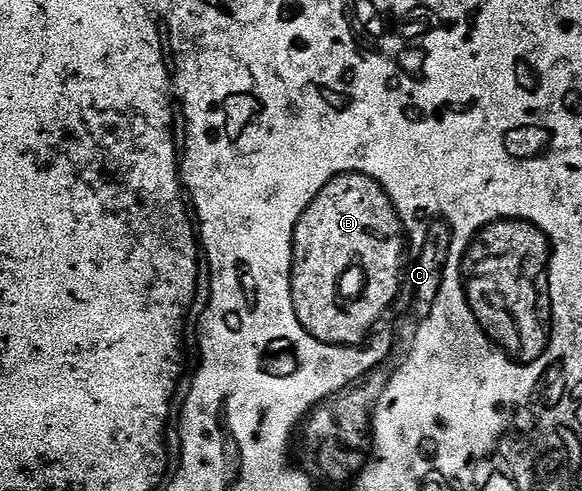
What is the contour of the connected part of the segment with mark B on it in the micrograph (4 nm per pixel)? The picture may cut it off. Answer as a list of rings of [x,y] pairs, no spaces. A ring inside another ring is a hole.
[[[345,176],[345,180],[329,184],[329,188],[321,192],[321,200],[309,208],[309,216],[297,219],[293,231],[289,289],[299,322],[313,336],[321,336],[321,340],[357,340],[357,336],[373,324],[373,316],[385,308],[385,300],[393,296],[393,288],[397,288],[397,260],[401,260],[401,232],[397,232],[397,216],[393,216],[389,200],[381,196],[381,188],[377,188],[377,184],[369,184],[369,180],[361,180],[361,176]],[[353,260],[361,260],[361,264],[365,264],[365,272],[369,272],[369,292],[365,292],[365,300],[357,300],[357,304],[349,304],[349,308],[341,308],[341,300],[337,300],[337,288],[333,288],[333,284],[337,284],[337,276],[341,276]]]

